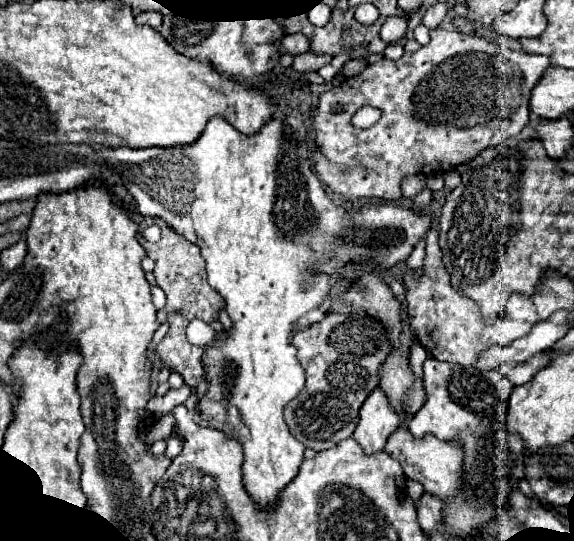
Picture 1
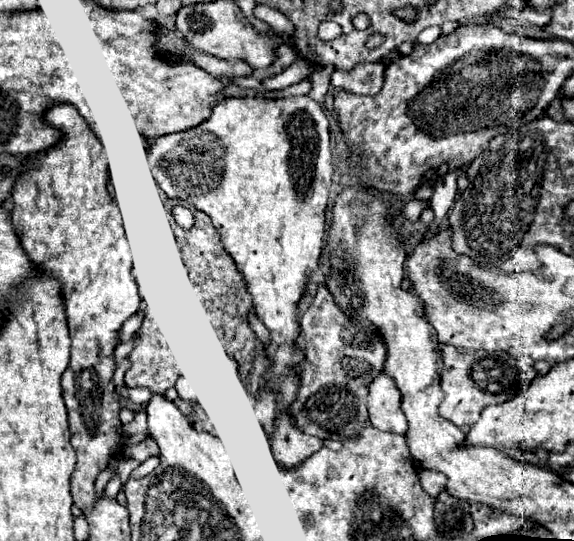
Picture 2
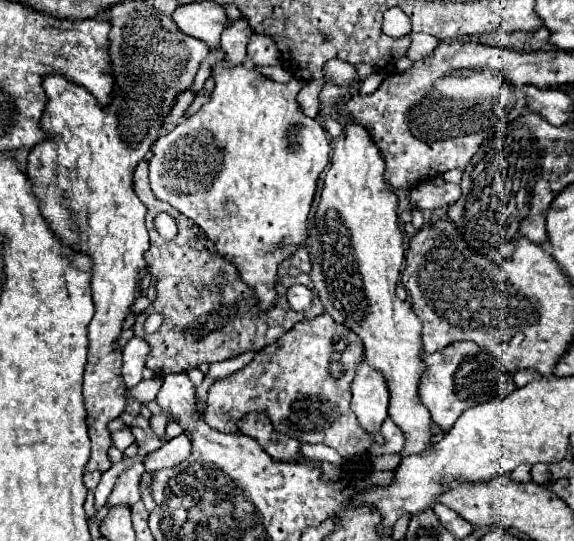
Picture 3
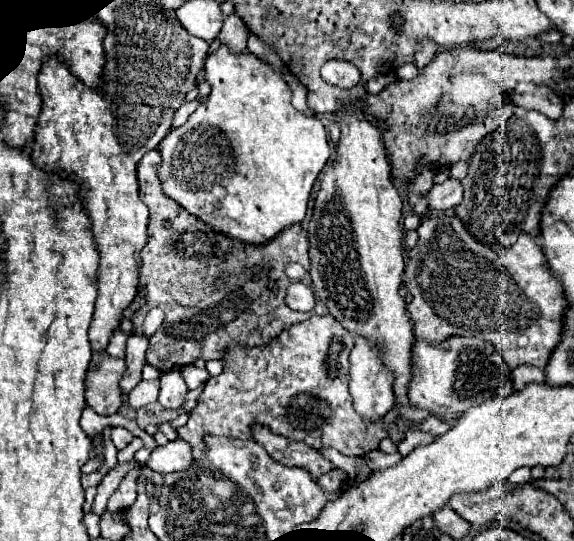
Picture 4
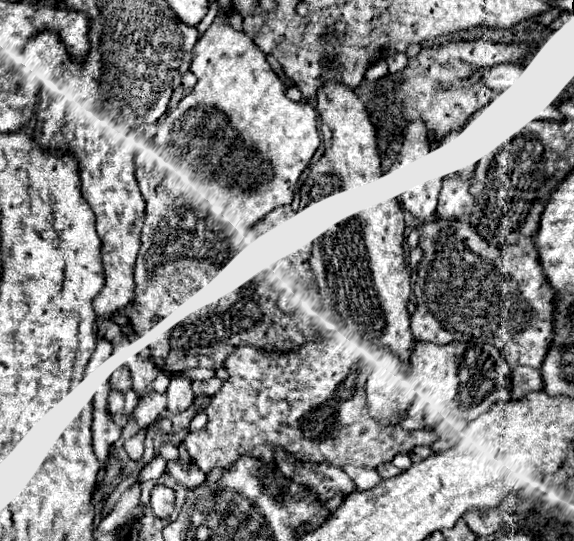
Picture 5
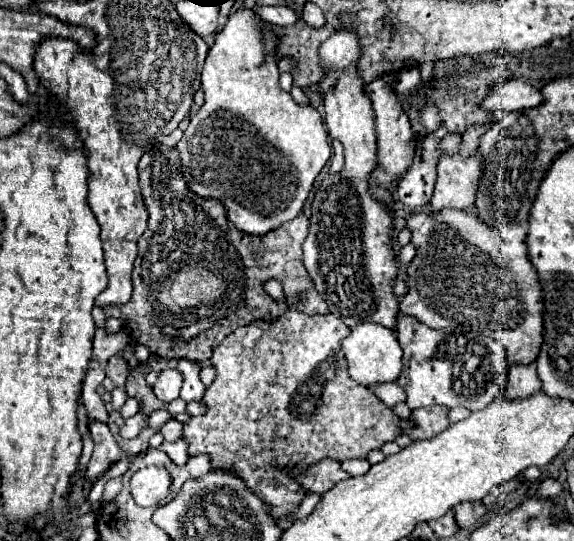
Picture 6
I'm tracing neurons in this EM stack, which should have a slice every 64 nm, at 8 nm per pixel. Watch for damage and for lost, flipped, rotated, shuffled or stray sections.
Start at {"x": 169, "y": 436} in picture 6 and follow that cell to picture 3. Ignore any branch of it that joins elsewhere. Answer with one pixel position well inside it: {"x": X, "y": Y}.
{"x": 177, "y": 450}

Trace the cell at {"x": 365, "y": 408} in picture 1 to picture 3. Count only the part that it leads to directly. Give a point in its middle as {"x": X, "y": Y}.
{"x": 370, "y": 390}

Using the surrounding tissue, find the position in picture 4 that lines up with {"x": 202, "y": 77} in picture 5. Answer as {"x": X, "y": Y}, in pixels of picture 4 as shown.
{"x": 214, "y": 90}

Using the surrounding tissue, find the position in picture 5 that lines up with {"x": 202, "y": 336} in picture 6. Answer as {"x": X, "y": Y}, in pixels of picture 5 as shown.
{"x": 210, "y": 344}

